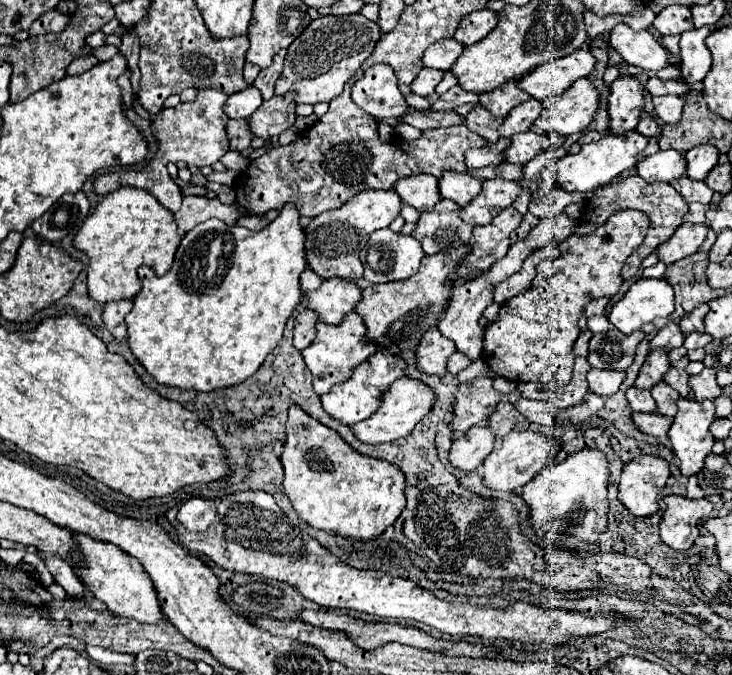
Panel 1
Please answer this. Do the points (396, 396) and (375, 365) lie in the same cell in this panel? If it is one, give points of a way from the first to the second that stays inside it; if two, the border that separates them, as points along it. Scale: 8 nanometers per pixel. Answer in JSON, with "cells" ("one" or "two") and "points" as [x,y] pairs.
{"cells":"two","points":[[374,413],[379,410],[379,407],[382,407],[382,398],[386,394],[387,389],[392,387],[392,384],[397,379],[402,379],[405,376]]}

